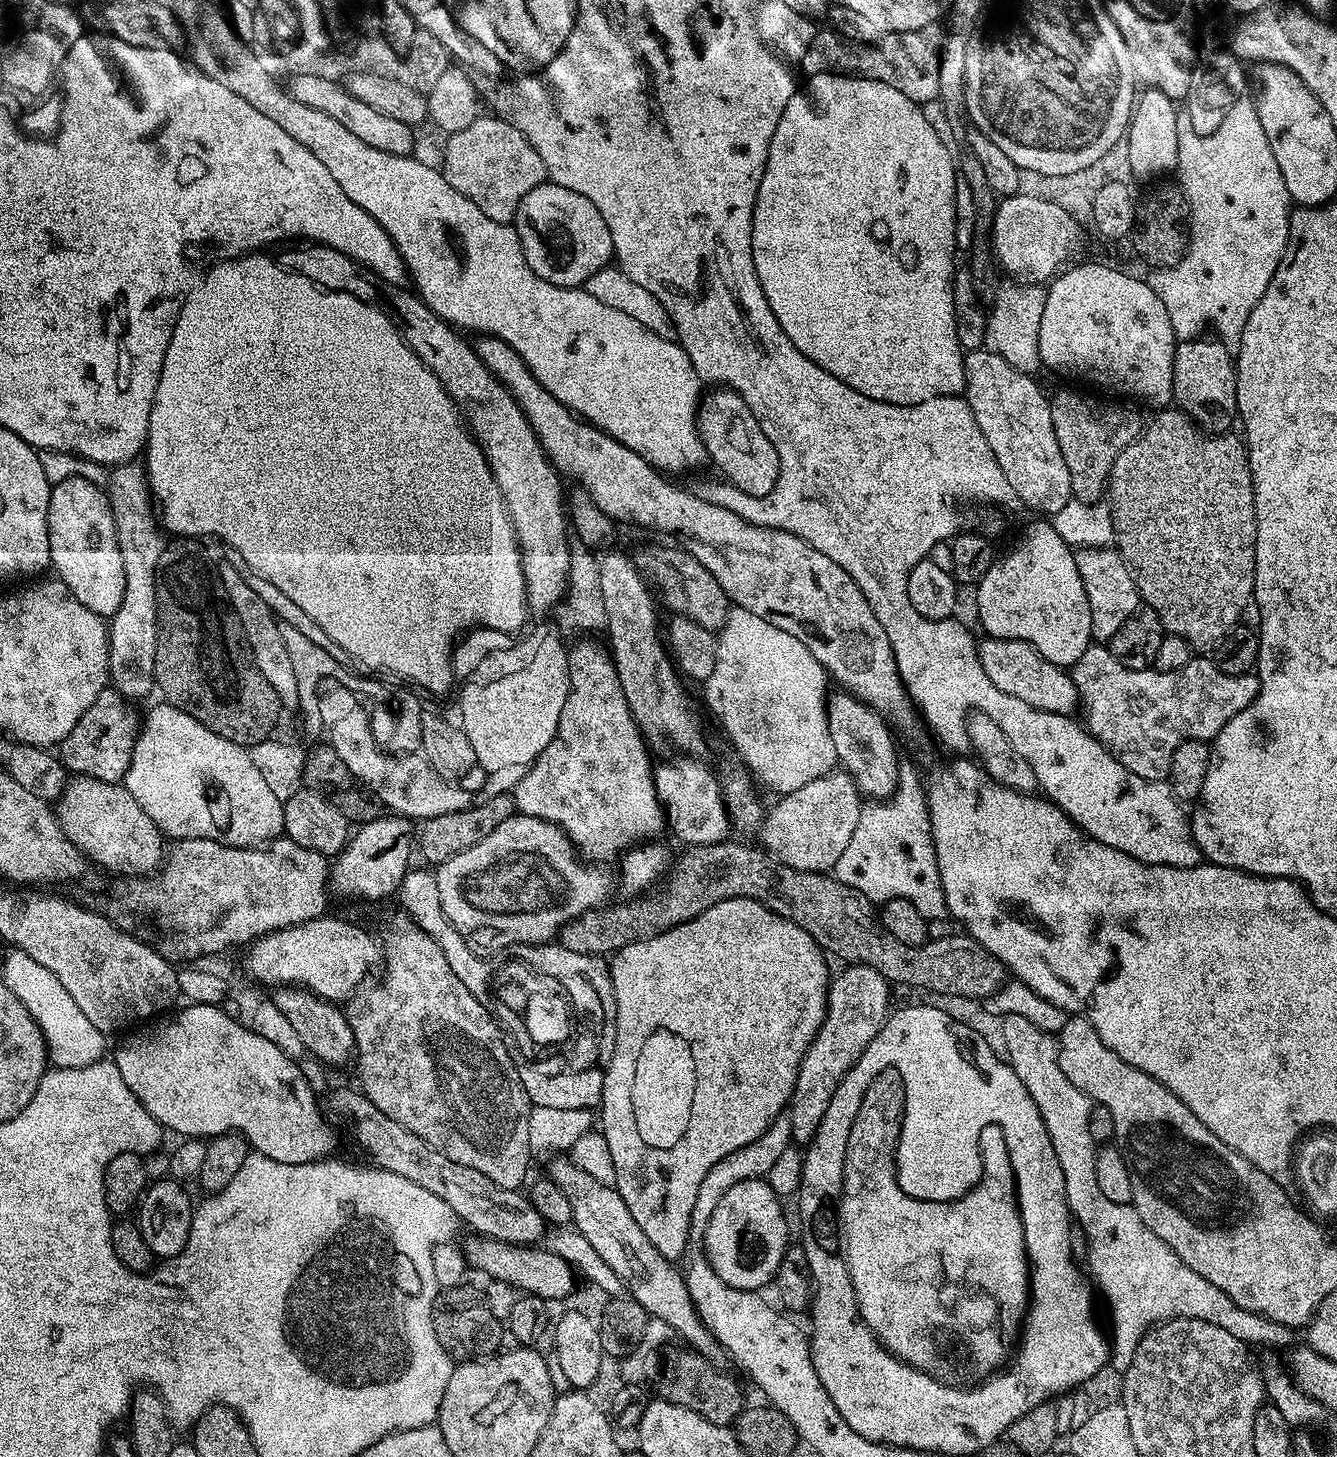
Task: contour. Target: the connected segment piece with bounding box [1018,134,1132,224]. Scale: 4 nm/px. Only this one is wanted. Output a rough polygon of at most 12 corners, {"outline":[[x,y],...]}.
{"outline":[[1125,134],[1071,174],[1020,168],[1018,194],[1091,223],[1094,194],[1131,177]]}

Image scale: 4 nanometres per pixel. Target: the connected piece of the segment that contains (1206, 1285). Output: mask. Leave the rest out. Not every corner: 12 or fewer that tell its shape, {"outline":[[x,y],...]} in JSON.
{"outline":[[999,1021],[1066,1178],[1122,1374],[1149,1328],[1194,1318],[1249,1346],[1293,1329],[1194,1274],[1094,1178],[1093,1101],[1058,1040]]}

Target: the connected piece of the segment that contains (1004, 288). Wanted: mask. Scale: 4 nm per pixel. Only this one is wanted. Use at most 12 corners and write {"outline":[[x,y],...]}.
{"outline":[[1004,282],[984,348],[1019,372],[1041,371],[1038,326],[1046,291]]}

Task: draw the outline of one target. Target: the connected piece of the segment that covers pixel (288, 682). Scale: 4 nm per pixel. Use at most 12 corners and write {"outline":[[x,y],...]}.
{"outline":[[234,570],[220,580],[262,678],[285,709],[298,705],[281,621]]}

